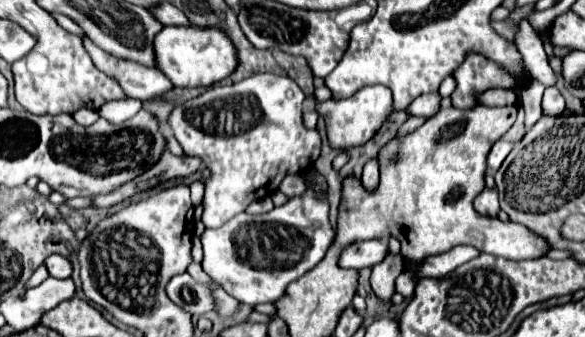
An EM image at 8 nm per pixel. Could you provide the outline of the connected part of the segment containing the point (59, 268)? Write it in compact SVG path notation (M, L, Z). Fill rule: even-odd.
M49 256L47 260L45 260L45 266L47 266L47 270L49 270L49 274L51 276L55 276L55 278L69 278L71 276L71 272L73 272L73 266L71 266L71 262L69 262L69 258L63 258L63 256Z

